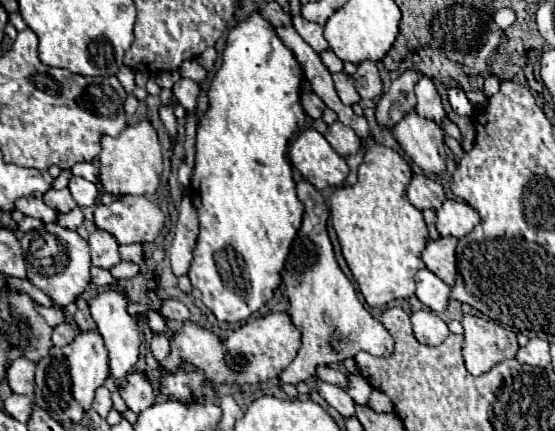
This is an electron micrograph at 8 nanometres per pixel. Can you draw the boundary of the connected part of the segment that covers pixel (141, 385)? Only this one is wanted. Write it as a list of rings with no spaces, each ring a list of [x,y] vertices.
[[[139,372],[129,374],[127,384],[123,388],[119,388],[119,394],[125,400],[125,404],[129,406],[129,410],[133,410],[135,414],[141,414],[145,408],[149,408],[151,404],[157,402],[157,394],[155,394],[153,386]]]

